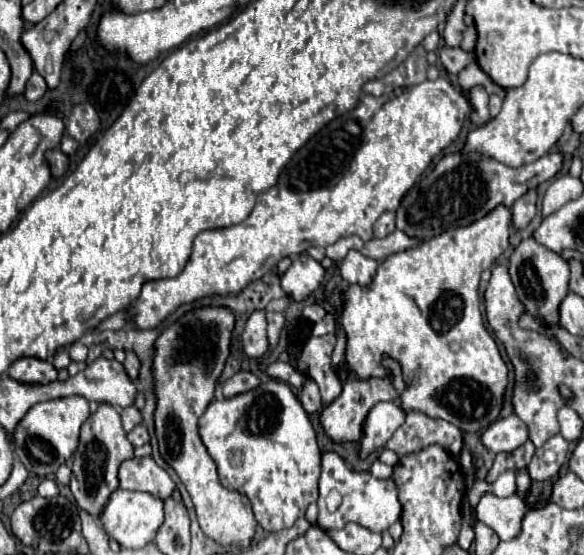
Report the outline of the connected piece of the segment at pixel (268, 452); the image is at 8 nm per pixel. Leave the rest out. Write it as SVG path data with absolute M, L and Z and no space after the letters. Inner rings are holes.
M266 381L266 383L262 383L260 387L256 387L256 389L252 389L252 391L246 391L246 393L240 393L240 395L236 395L236 397L232 397L232 399L212 401L212 403L208 405L208 409L204 411L204 415L200 417L200 421L198 421L198 431L200 431L200 437L204 437L204 445L206 445L208 453L210 453L210 457L212 457L212 459L216 461L216 465L218 465L220 483L222 483L226 489L238 491L238 493L242 493L242 495L246 495L246 497L250 499L252 509L254 509L254 515L256 515L256 521L258 521L258 525L260 525L262 529L266 529L266 531L272 533L272 531L282 531L282 529L286 529L286 527L292 527L294 521L304 515L306 507L308 507L312 501L318 499L320 449L318 449L318 443L316 443L316 433L314 433L314 429L312 429L312 425L310 425L310 421L308 421L308 415L306 415L302 403L298 401L298 397L294 395L294 391L292 391L286 383L282 383L282 381Z

